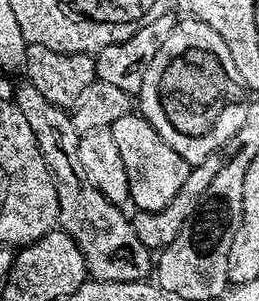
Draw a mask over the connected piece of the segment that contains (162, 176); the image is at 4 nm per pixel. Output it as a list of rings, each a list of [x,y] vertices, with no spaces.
[[[132,111],[117,119],[117,123],[113,123],[110,130],[113,143],[117,143],[117,151],[121,151],[121,159],[125,163],[125,175],[129,175],[130,204],[135,204],[134,208],[139,211],[161,211],[161,207],[169,207],[169,203],[173,203],[173,195],[181,191],[181,186],[190,175],[192,166],[188,165],[185,159],[181,159],[181,155],[177,155],[177,151],[173,151],[173,147],[165,143],[165,139],[161,139],[161,135],[157,135],[154,127],[138,112]]]

